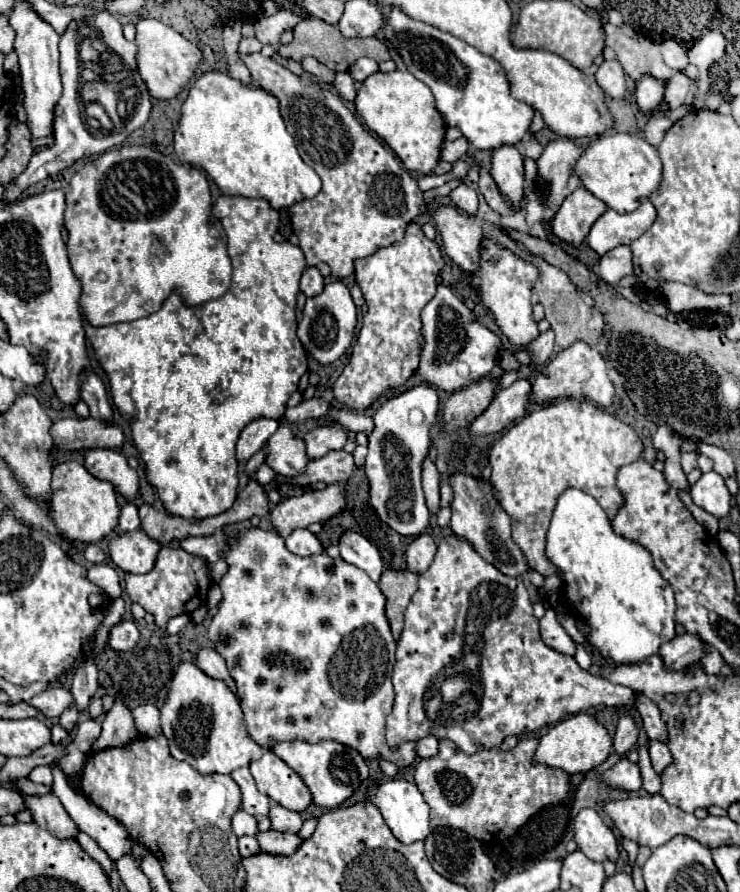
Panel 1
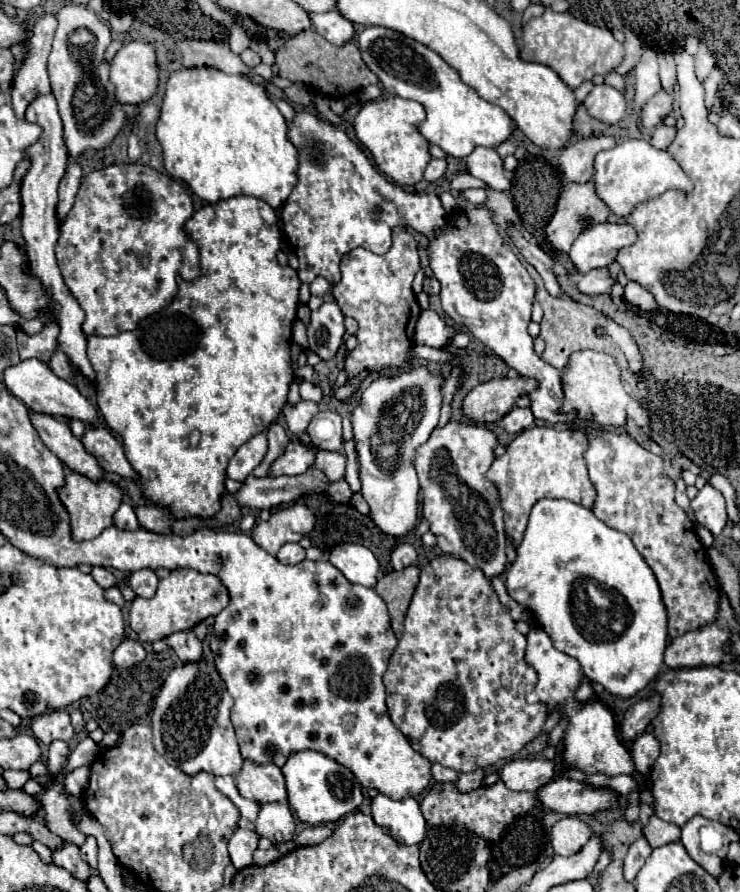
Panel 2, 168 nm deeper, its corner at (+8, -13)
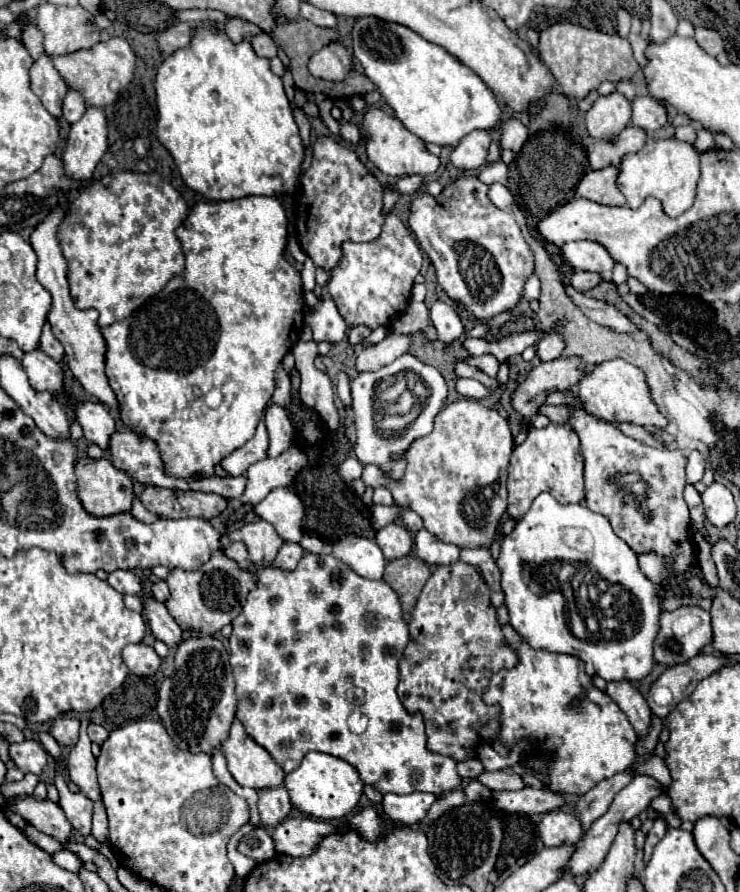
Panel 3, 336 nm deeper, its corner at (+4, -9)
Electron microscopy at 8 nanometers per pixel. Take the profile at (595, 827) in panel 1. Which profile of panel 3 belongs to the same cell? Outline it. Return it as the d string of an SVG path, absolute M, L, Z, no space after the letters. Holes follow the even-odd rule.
M551 810L545 812L539 822L539 836L545 846L557 846L565 840L581 840L581 824L577 824L577 816L573 814Z

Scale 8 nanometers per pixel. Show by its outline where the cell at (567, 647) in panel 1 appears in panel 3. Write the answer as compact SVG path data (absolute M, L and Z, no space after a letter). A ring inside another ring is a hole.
M509 624L503 626L503 640L515 650L519 662L515 668L503 668L489 680L489 686L483 694L483 702L487 706L499 706L499 740L507 750L511 750L517 742L525 738L535 742L535 756L541 756L547 762L549 790L559 794L585 794L601 780L613 776L613 772L625 772L625 768L633 768L633 774L653 772L653 776L657 776L657 780L661 782L663 790L671 786L671 774L662 758L654 755L645 762L637 762L634 746L637 734L633 726L629 724L621 708L605 692L593 686L591 678L585 674L585 664L581 658L529 648L529 644L525 644Z

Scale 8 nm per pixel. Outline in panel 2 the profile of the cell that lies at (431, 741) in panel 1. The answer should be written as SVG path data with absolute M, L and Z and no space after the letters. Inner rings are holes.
M437 762L431 764L431 776L433 776L435 782L449 782L449 780L457 780L459 778L457 772L453 772L451 768L445 768L445 766L437 764Z

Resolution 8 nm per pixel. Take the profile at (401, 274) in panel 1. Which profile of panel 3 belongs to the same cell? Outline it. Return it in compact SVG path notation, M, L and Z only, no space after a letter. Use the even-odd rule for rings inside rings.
M393 214L385 216L381 234L371 242L343 242L343 256L331 270L327 290L335 300L339 314L349 326L365 324L371 330L389 326L397 316L405 312L411 300L411 288L415 276L421 270L421 250L411 230Z

